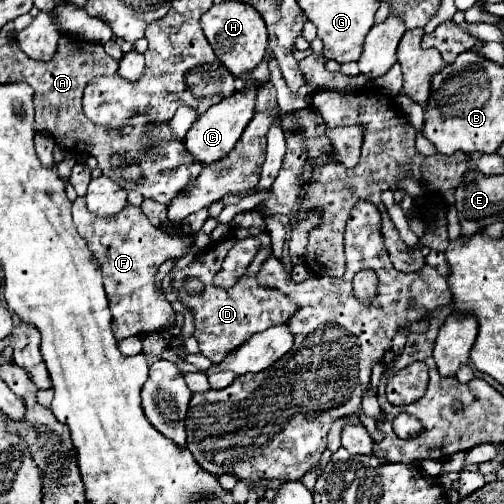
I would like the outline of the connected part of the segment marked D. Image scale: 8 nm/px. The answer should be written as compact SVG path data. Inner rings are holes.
M235 230L231 234L237 234L241 238L223 238L221 242L215 242L215 244L209 244L207 250L205 250L205 256L203 258L197 258L195 262L191 262L181 274L173 276L175 278L175 292L179 294L179 300L189 306L191 310L195 310L195 340L199 342L199 350L203 356L207 356L213 364L219 364L219 360L223 360L223 356L227 352L231 352L231 348L237 348L239 344L243 344L243 340L247 340L247 336L255 334L255 332L263 332L267 330L269 326L275 326L275 324L281 324L281 322L287 322L289 316L297 310L297 306L287 300L281 292L277 290L269 290L269 288L263 288L257 284L255 280L255 274L259 272L261 268L261 262L267 258L269 254L269 248L271 248L271 236L267 232L261 232L261 230ZM243 234L255 234L255 238L261 240L261 248L259 248L259 254L257 254L257 262L251 262L249 268L245 270L245 274L239 278L239 282L229 288L229 290L223 290L223 288L215 288L213 286L213 270L219 270L225 254L231 250L231 246L237 242L237 240L243 240L243 238L249 238L249 236L243 236ZM187 280L201 280L203 284L203 290L199 294L187 294L185 290L185 284Z

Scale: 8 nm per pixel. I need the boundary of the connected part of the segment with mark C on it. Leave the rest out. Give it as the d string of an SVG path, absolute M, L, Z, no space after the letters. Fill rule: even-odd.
M267 50L265 60L253 70L253 78L251 78L253 82L247 82L247 84L245 84L245 94L237 92L235 96L225 98L225 100L221 100L219 104L211 106L211 108L209 108L205 114L201 114L201 116L193 122L193 126L189 128L189 132L187 132L185 140L183 140L183 144L185 144L187 152L189 152L201 166L209 166L209 164L213 164L213 162L225 158L225 156L233 150L233 146L237 144L237 140L241 138L245 126L249 124L249 120L251 120L253 114L255 114L255 84L261 84L263 80L269 78L269 70L267 70L267 60L269 60L269 58L271 58L271 52Z

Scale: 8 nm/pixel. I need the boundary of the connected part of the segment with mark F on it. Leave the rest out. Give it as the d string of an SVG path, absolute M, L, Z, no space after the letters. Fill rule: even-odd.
M81 196L73 202L73 222L77 226L79 236L87 242L95 260L101 264L103 284L105 284L105 292L107 292L109 306L113 312L113 334L117 336L117 340L127 338L127 336L145 336L149 332L165 330L165 326L175 316L175 310L173 310L171 302L165 300L165 290L159 288L155 282L157 268L163 260L179 260L181 256L189 254L193 248L193 236L191 234L175 234L171 235L175 238L169 238L169 234L165 234L165 232L161 232L161 228L153 226L140 207L131 204L127 204L119 214L115 214L111 218L95 216L85 210L85 200Z

